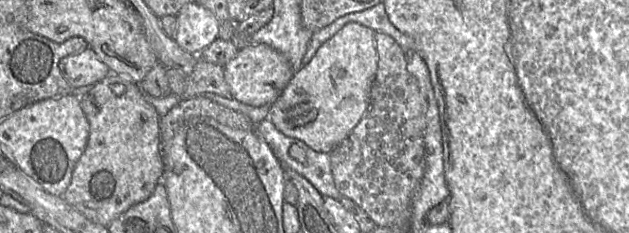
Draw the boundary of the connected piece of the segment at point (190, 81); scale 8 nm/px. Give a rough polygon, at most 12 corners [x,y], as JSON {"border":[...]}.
{"border":[[198,57],[182,98],[231,97],[223,67]]}

